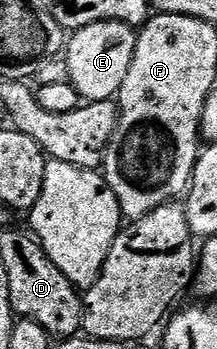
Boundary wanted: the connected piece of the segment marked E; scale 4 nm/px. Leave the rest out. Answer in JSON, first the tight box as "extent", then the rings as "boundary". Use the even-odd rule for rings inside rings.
{"extent":[63,21,138,101],"boundary":[[[100,21],[76,30],[68,38],[67,48],[63,56],[69,68],[69,84],[77,90],[78,98],[90,101],[113,101],[117,92],[123,87],[123,79],[127,79],[127,67],[131,67],[131,59],[135,59],[135,43],[138,30],[122,21]]]}

